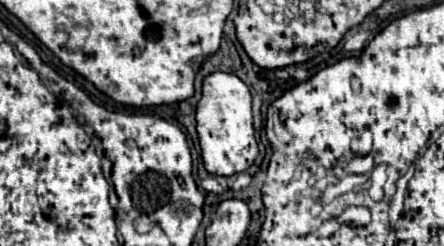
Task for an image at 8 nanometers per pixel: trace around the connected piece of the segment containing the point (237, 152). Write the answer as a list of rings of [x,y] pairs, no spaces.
[[[211,73],[203,79],[203,95],[195,111],[197,135],[203,165],[211,175],[231,177],[243,173],[255,161],[259,149],[251,121],[251,93],[247,85],[231,73]]]

